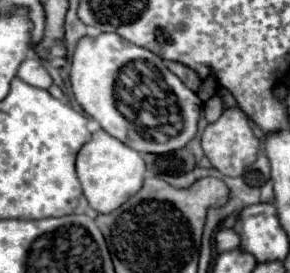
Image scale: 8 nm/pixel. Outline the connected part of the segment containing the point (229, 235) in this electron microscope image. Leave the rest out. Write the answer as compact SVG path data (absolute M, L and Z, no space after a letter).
M219 230L217 236L215 236L215 248L217 252L229 252L229 250L235 250L239 246L239 238L233 230Z

